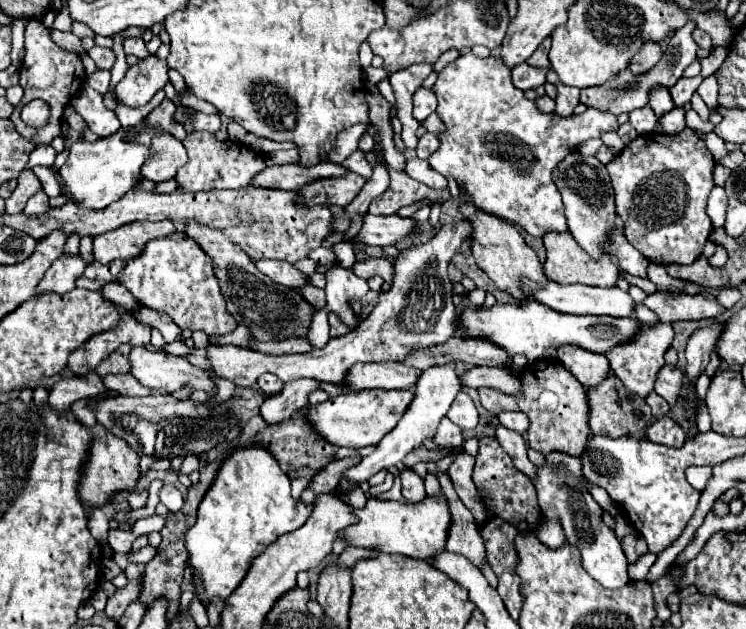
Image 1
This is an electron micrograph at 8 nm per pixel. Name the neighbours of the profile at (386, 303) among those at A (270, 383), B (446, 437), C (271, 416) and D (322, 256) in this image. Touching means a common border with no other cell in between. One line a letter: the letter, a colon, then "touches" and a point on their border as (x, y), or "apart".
A: touches (272, 375)
B: apart
C: touches (303, 377)
D: apart

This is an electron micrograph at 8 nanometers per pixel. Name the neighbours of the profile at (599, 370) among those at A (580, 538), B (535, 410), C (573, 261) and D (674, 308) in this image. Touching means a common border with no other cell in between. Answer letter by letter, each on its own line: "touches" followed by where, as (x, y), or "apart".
A: apart
B: touches (570, 372)
C: apart
D: apart

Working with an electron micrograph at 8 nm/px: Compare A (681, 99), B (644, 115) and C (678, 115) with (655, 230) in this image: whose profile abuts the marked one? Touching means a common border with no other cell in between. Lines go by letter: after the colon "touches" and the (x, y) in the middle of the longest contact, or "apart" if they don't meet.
A: apart
B: touches (647, 133)
C: touches (674, 132)

